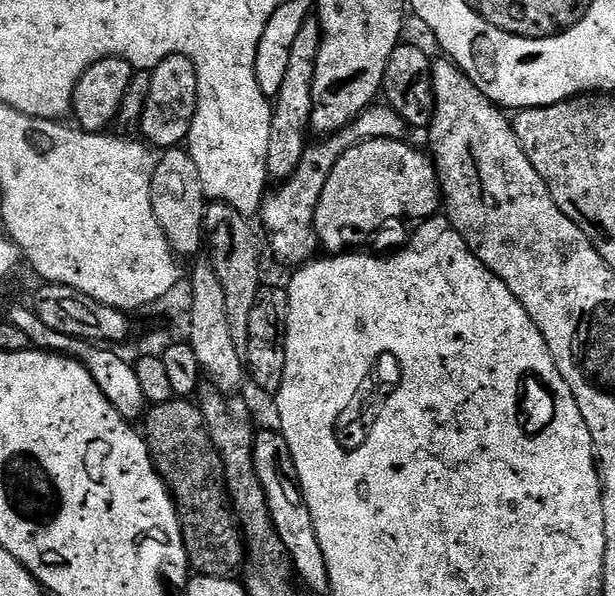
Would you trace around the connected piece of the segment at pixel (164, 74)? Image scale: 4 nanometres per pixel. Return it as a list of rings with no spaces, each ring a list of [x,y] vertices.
[[[173,54],[149,71],[149,75],[150,87],[148,88],[148,100],[144,104],[142,113],[141,137],[151,147],[159,146],[159,151],[162,152],[181,147],[190,137],[192,120],[196,116],[198,107],[196,68],[192,60],[188,60],[188,56]]]

